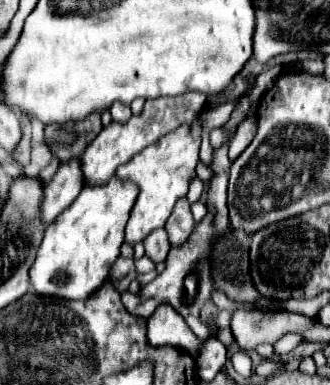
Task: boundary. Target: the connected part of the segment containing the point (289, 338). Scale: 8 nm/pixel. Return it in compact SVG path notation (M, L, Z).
M289 333L279 339L276 343L278 344L278 356L288 351L294 350L302 342L302 336L295 333Z

